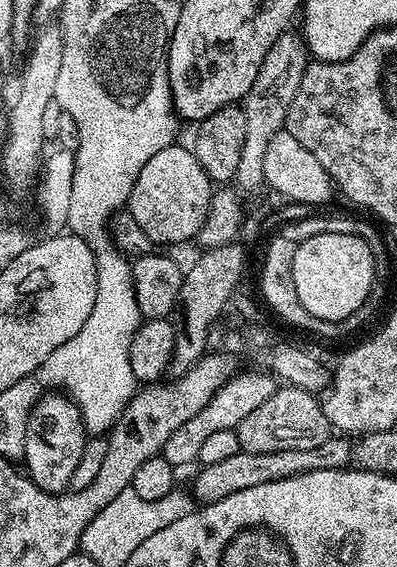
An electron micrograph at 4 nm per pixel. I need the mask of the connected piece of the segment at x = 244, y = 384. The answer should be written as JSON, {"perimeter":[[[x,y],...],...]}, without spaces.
{"perimeter":[[[261,371],[261,373],[237,372],[235,377],[229,379],[216,392],[214,399],[210,399],[210,403],[206,403],[206,407],[202,407],[202,411],[198,411],[198,415],[194,415],[194,419],[186,419],[186,423],[182,423],[182,427],[178,427],[178,431],[174,431],[174,435],[170,435],[170,439],[166,439],[162,455],[175,467],[188,465],[191,461],[195,462],[202,449],[202,443],[206,442],[210,435],[224,430],[237,429],[242,423],[242,419],[246,419],[246,415],[250,415],[250,411],[262,407],[262,403],[266,403],[266,399],[270,399],[270,395],[274,395],[276,388],[278,388],[277,378],[267,371]]]}

